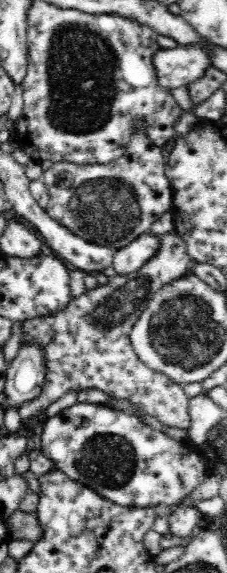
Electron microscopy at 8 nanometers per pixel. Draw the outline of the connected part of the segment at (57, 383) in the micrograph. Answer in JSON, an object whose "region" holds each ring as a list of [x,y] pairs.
{"region":[[[174,231],[167,232],[159,237],[159,248],[155,256],[151,256],[146,264],[137,272],[127,276],[108,280],[107,285],[86,290],[77,298],[72,298],[68,306],[57,314],[49,314],[22,321],[22,342],[34,340],[43,349],[46,358],[46,375],[41,396],[31,402],[24,403],[20,407],[20,416],[23,424],[35,416],[35,412],[45,410],[50,404],[59,400],[65,392],[71,388],[83,390],[83,388],[97,388],[103,390],[116,399],[125,399],[140,407],[146,414],[156,416],[167,426],[176,426],[181,429],[190,429],[191,417],[188,413],[189,397],[184,388],[178,382],[171,381],[163,373],[156,373],[149,368],[132,347],[130,332],[134,322],[137,322],[139,314],[144,309],[153,293],[161,290],[166,284],[190,274],[193,263],[187,253],[185,241]]]}

